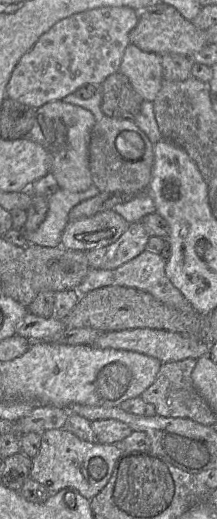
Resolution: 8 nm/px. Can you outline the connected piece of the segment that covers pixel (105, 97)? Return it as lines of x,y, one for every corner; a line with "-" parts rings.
121,71
105,79
101,84
101,93
101,110
112,118
134,120
144,101

